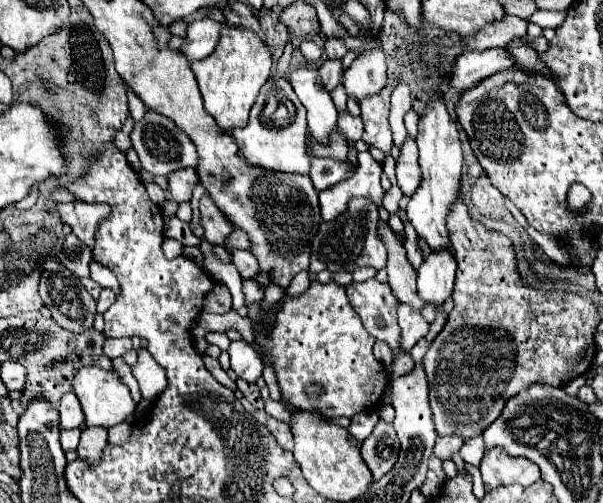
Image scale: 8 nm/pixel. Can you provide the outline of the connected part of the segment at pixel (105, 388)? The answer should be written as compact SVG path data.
M84 367L74 377L74 393L82 405L86 427L114 427L118 423L124 423L126 417L130 417L136 411L136 403L130 397L128 387L118 381L118 377L112 371L102 371L98 367Z

